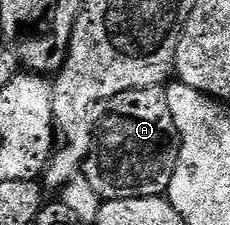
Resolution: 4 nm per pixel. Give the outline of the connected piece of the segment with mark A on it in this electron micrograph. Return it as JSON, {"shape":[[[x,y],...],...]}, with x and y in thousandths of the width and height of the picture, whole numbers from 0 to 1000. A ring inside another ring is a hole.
{"shape":[[[691,378],[635,387],[630,396],[587,396],[583,404],[530,404],[530,422],[496,422],[478,440],[435,449],[409,476],[409,587],[391,609],[383,653],[383,698],[365,716],[357,778],[391,804],[391,827],[452,893],[526,893],[530,884],[600,884],[604,876],[713,876],[739,831],[739,796],[757,796],[765,756],[765,693],[783,684],[783,631],[765,604],[765,551],[739,511],[739,458],[730,418]]]}

